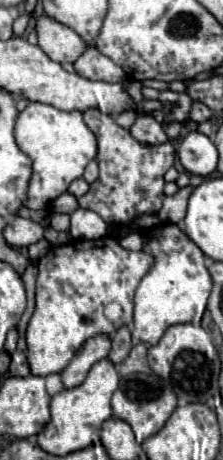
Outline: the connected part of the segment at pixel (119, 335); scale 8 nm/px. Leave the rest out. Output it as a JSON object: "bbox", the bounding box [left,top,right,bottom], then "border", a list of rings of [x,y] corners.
{"bbox":[109,327,133,363],"border":[[[121,327],[113,333],[111,337],[111,351],[109,351],[109,361],[113,363],[121,363],[129,351],[131,351],[133,343],[131,343],[131,331],[129,327]]]}

